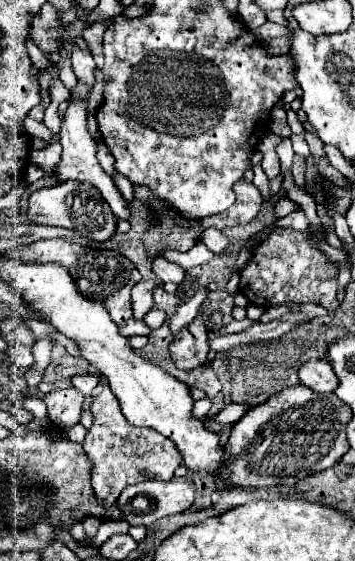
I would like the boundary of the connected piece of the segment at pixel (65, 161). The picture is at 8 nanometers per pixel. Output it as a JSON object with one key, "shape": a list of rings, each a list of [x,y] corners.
{"shape":[[[77,83],[69,93],[69,107],[63,115],[63,123],[61,123],[61,131],[59,131],[59,143],[63,147],[63,153],[61,153],[61,161],[59,165],[55,167],[55,179],[77,179],[77,181],[89,181],[91,185],[95,185],[101,195],[105,197],[105,201],[109,203],[109,207],[113,209],[115,217],[119,219],[129,219],[131,215],[131,207],[125,205],[125,199],[121,197],[119,189],[115,187],[113,179],[101,169],[99,161],[97,161],[97,143],[95,139],[91,137],[89,129],[87,129],[87,99],[91,95],[91,85],[85,85],[85,83]]]}

